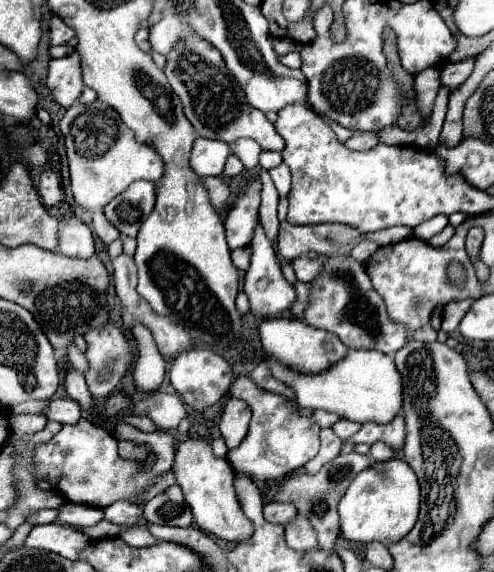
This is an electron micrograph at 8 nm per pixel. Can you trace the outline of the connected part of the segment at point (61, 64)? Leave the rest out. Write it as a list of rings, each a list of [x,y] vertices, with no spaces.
[[[74,51],[68,57],[62,59],[52,59],[48,67],[48,79],[46,79],[48,89],[52,91],[54,99],[68,109],[82,93],[84,81],[82,81],[82,59]]]

